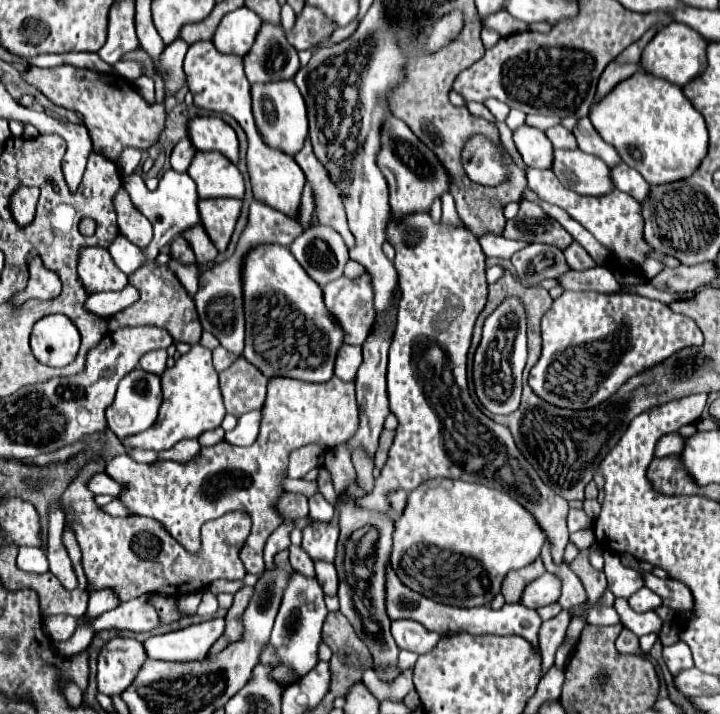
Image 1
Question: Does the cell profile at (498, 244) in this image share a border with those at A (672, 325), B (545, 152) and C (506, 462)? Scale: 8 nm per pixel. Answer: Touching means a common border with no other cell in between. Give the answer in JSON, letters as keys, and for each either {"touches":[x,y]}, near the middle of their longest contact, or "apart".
{"A":"apart","B":"apart","C":{"touches":[481,247]}}

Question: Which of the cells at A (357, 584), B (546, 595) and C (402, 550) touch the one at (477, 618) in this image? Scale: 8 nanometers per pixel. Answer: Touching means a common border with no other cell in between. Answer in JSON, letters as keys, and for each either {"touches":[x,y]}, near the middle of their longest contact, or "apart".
{"A":{"touches":[384,592]},"B":{"touches":[528,606]},"C":{"touches":[428,596]}}

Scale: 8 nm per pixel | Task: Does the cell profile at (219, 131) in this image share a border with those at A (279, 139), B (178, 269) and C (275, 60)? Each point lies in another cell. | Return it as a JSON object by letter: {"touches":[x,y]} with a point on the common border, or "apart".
{"A":"apart","B":"apart","C":"apart"}

